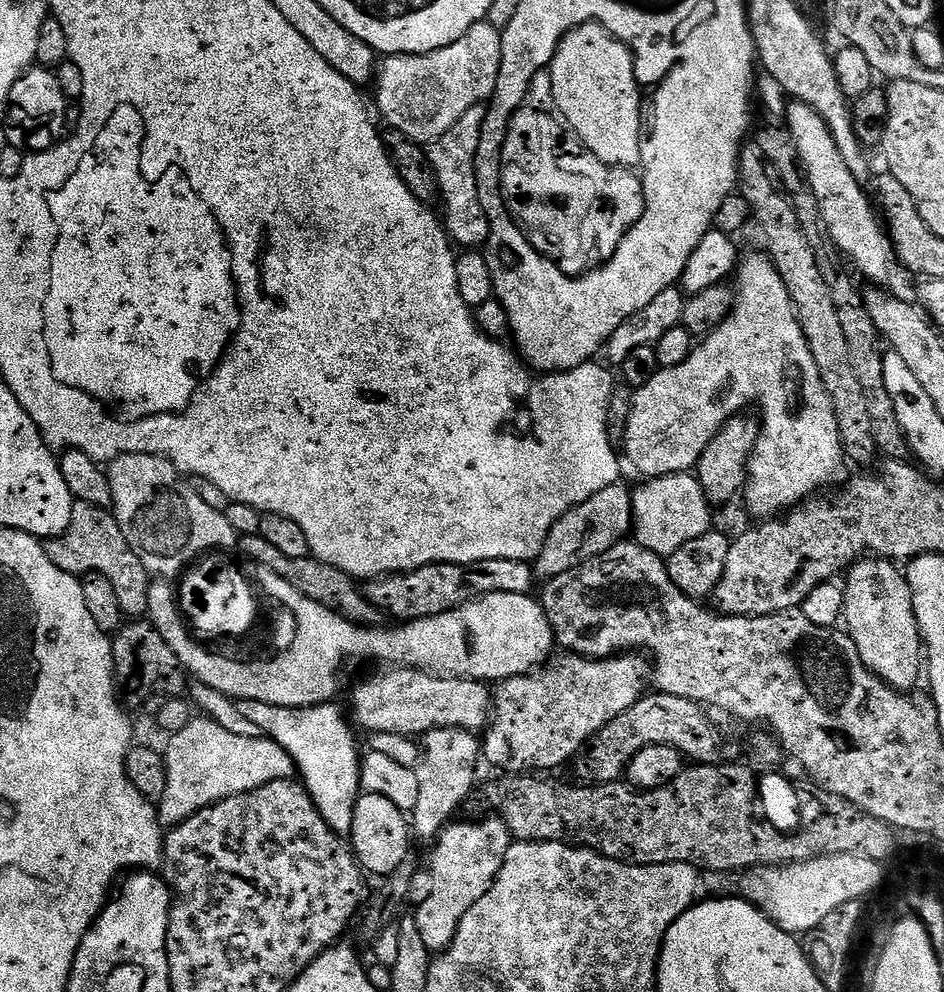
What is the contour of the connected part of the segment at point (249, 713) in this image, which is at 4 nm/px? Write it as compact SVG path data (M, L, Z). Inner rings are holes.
M237 700L234 707L244 720L253 724L257 733L278 742L296 763L296 771L304 789L310 794L322 818L341 838L352 832L352 815L356 797L361 791L360 765L362 748L356 745L356 736L349 717L339 708L339 703L313 704L310 708L287 708L270 702ZM349 724L349 725L348 725ZM352 727L352 728L351 728Z

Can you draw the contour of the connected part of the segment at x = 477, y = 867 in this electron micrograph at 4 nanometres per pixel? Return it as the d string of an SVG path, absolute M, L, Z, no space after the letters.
M489 816L483 822L458 822L453 821L445 825L438 839L435 841L436 849L432 852L432 885L420 904L420 909L414 912L418 934L422 934L422 942L428 947L429 953L439 954L448 948L458 928L458 922L470 910L470 906L482 898L482 894L498 874L504 861L504 852L510 843L508 827L497 816Z

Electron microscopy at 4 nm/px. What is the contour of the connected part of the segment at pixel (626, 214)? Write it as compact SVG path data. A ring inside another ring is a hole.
M541 70L533 76L532 85L508 124L508 133L500 151L500 186L504 189L508 213L520 225L528 241L544 257L552 260L552 268L556 268L564 280L580 284L580 280L588 280L588 276L596 276L596 272L604 276L608 257L642 216L644 185L635 171L617 168L615 164L603 164L566 127L563 119L553 111L555 106L551 71Z

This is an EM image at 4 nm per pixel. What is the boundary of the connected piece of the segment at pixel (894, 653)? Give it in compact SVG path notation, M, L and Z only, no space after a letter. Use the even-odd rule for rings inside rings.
M864 558L847 569L848 585L844 588L844 620L848 637L854 642L862 662L872 675L885 680L891 688L912 690L922 680L922 637L912 605L912 591L907 575L888 558Z

